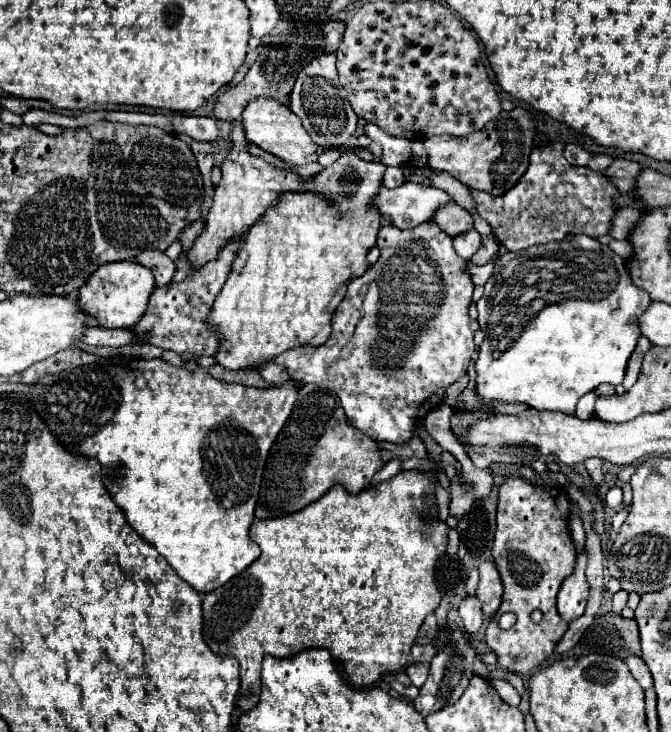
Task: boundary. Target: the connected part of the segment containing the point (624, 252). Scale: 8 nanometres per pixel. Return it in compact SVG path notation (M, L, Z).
M611 241L609 247L611 247L621 259L629 259L629 257L631 257L631 251L633 251L633 247L631 247L629 241Z

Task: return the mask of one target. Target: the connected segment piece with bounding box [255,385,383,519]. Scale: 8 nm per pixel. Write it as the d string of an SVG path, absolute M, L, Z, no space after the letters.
M301 385L295 407L267 455L255 517L277 519L301 511L335 485L343 485L347 493L359 493L381 467L383 461L377 441L357 431L345 419L337 395L319 385Z

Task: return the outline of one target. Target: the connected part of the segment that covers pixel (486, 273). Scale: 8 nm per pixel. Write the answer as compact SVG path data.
M467 263L465 271L471 275L471 279L473 279L475 285L485 285L487 279L491 277L491 273L493 273L493 267L495 267L495 263L487 263L487 265L483 265L483 267L477 267L477 265Z

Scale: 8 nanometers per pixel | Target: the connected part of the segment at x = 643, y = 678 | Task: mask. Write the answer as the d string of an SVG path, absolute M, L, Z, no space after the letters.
M627 657L625 663L629 665L629 671L633 673L633 677L637 679L637 683L639 683L643 689L651 689L651 687L653 687L651 673L649 673L649 669L647 669L647 665L643 663L641 657Z

